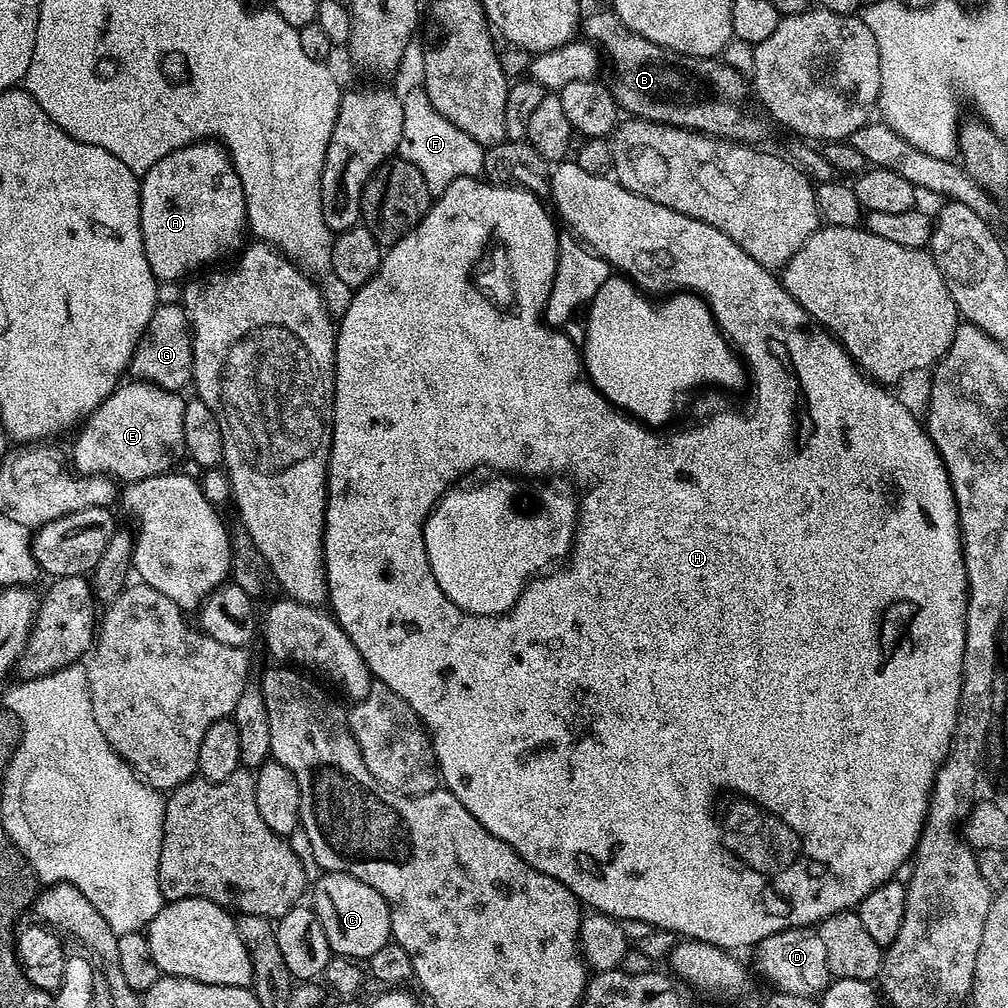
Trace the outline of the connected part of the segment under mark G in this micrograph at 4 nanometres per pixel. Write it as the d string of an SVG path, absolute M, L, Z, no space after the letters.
M161 303L154 310L150 322L144 328L142 338L132 355L130 372L137 381L157 384L168 392L180 392L193 383L192 375L192 329L188 313L179 303Z

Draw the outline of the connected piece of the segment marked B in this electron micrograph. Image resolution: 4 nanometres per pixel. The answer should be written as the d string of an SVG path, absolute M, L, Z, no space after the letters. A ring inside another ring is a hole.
M611 10L592 12L589 16L587 13L582 20L582 32L603 53L607 63L612 63L612 94L629 117L690 128L705 136L749 146L759 145L759 140L767 138L767 130L748 113L750 88L744 85L745 77L728 64L707 56L684 56L658 46L627 28Z

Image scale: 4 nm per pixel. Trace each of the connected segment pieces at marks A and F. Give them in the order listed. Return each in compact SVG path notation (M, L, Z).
M197 142L187 144L185 148L174 150L170 154L166 154L156 165L148 172L143 173L140 180L140 229L144 235L144 253L146 254L146 262L150 262L150 270L156 275L157 281L164 280L180 280L183 281L195 268L200 268L203 264L212 264L215 260L220 260L223 256L239 253L245 247L246 233L248 232L248 215L246 214L246 198L242 190L242 182L238 178L236 168L232 164L232 157L228 155L227 148L216 142Z
M422 86L410 88L401 95L404 124L398 154L421 170L423 180L433 195L440 195L446 186L460 177L477 177L483 173L485 149L470 138L465 131L458 130L448 119L434 110Z

